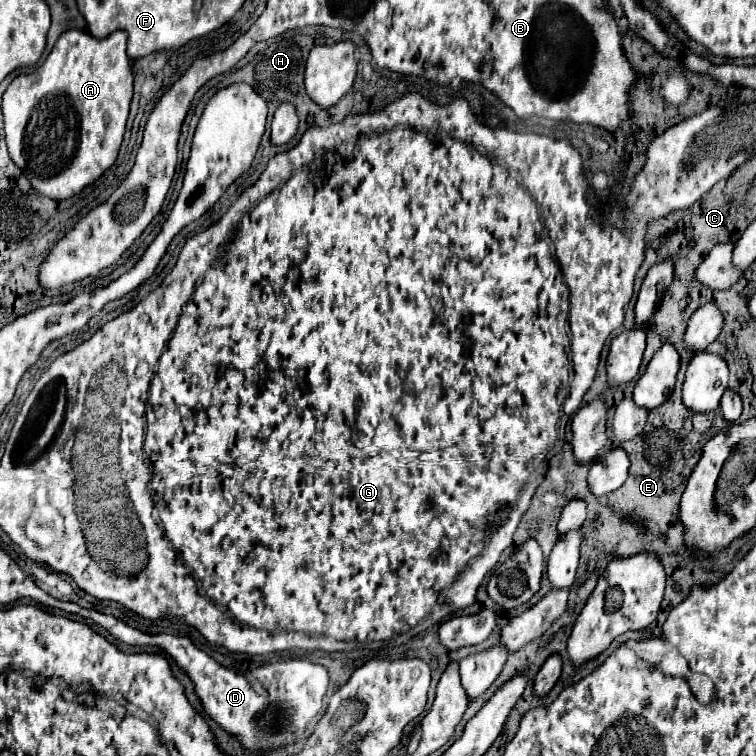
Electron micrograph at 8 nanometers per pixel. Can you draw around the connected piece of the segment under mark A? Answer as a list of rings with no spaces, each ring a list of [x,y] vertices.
[[[68,30],[54,44],[48,58],[32,74],[20,74],[6,90],[2,112],[6,144],[12,162],[24,172],[32,188],[52,200],[66,200],[98,180],[116,160],[132,100],[132,68],[126,56],[126,32],[104,40],[84,30]]]

